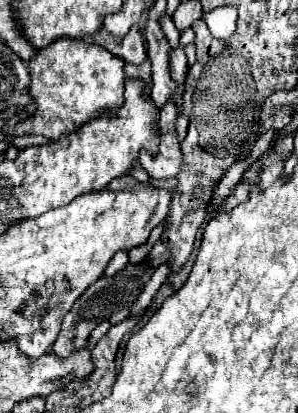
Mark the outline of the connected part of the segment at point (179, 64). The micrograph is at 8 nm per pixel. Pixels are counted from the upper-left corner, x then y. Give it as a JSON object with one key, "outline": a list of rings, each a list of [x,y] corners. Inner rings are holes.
{"outline":[[[182,47],[170,49],[170,71],[178,83],[184,83],[184,79],[186,79],[186,53]]]}

